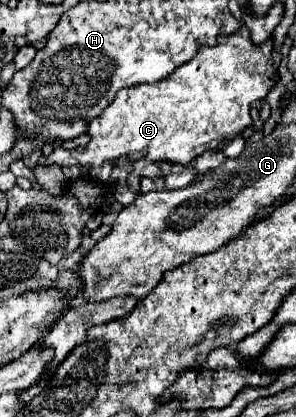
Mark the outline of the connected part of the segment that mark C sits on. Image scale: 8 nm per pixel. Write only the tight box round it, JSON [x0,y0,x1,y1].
[47,27,277,189]

